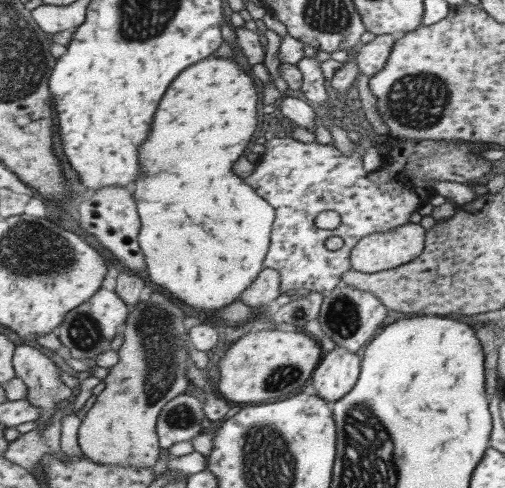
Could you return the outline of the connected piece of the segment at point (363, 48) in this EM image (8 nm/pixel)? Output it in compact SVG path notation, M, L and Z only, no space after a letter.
M394 34L376 35L370 42L360 44L360 50L356 54L359 75L372 78L376 71L380 71L384 67L396 36Z

